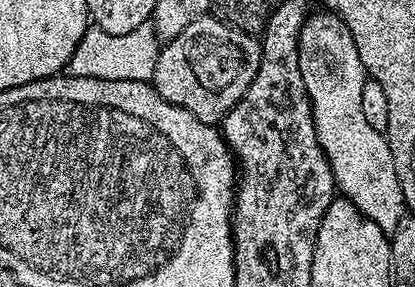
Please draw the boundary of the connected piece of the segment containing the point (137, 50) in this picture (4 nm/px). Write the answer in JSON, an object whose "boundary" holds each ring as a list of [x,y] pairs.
{"boundary":[[[151,24],[138,27],[126,35],[110,35],[101,29],[89,27],[70,59],[67,72],[74,77],[151,82],[161,48]]]}

